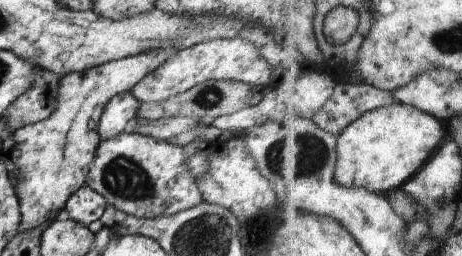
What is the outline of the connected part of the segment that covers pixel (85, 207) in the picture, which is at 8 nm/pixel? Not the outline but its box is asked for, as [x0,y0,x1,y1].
[63,184,106,226]

